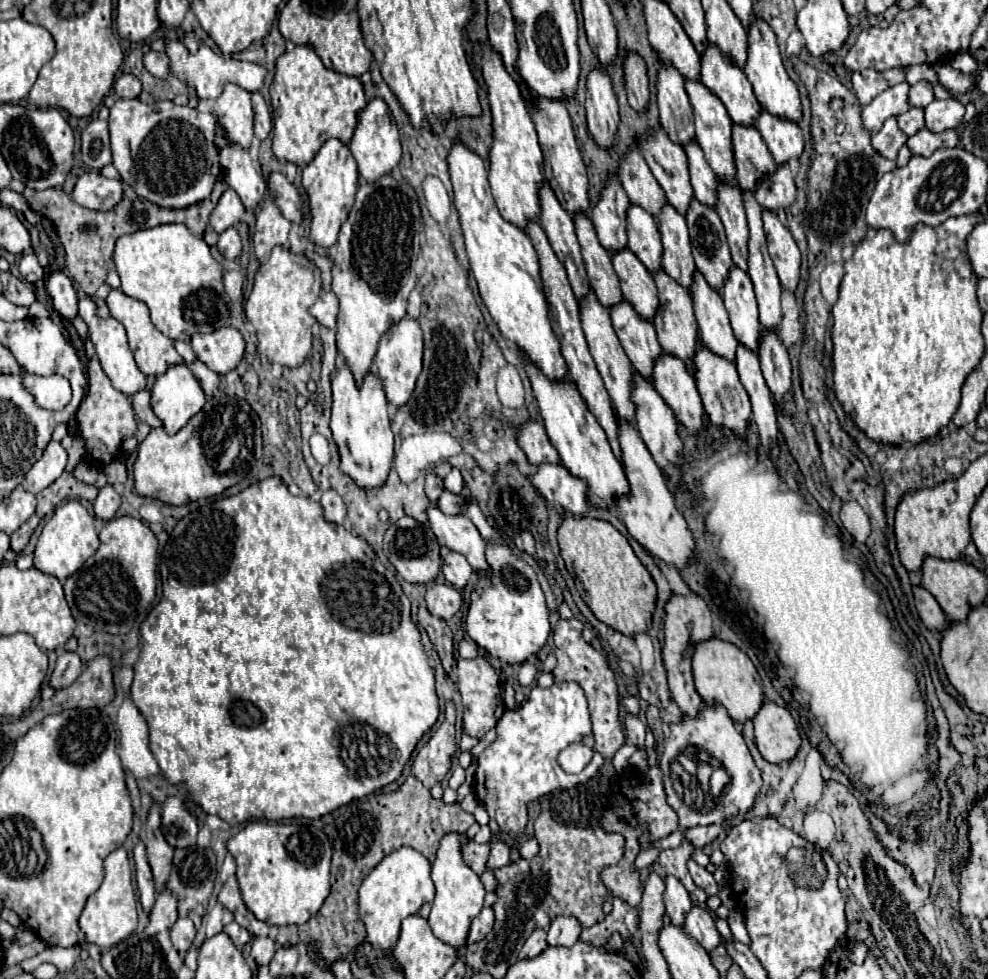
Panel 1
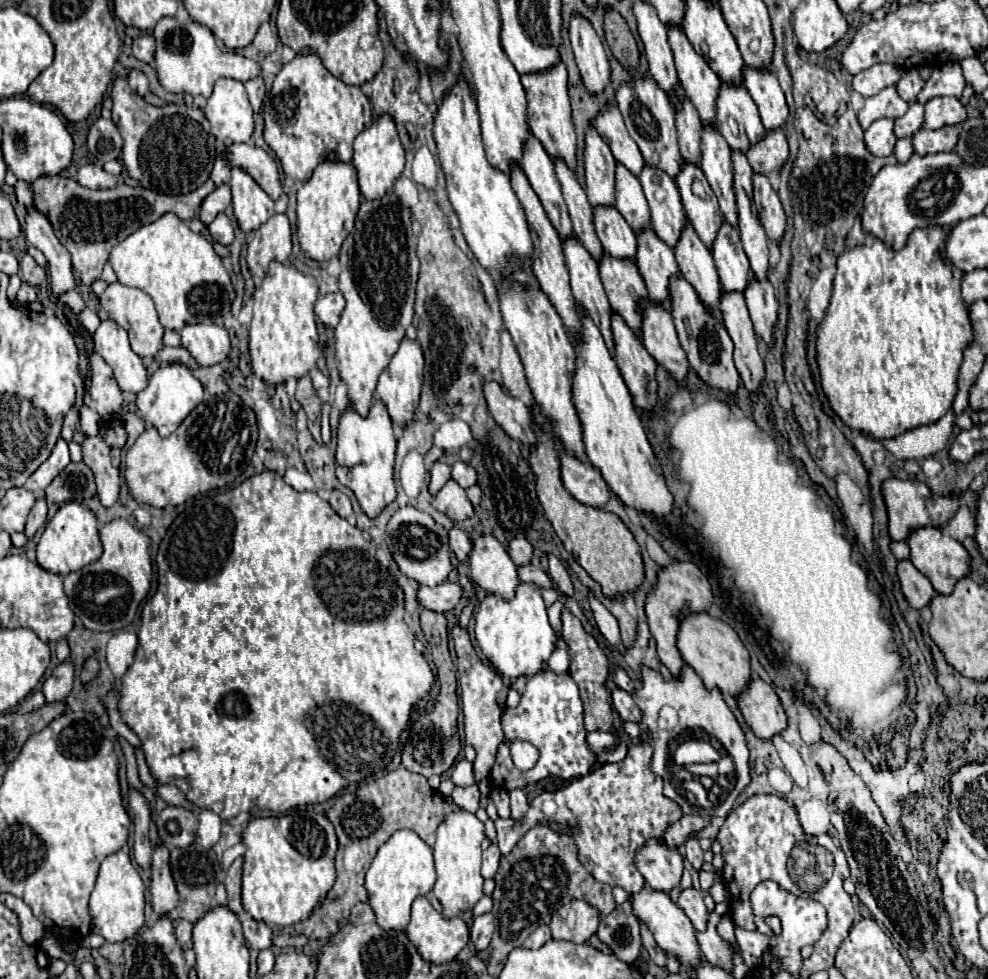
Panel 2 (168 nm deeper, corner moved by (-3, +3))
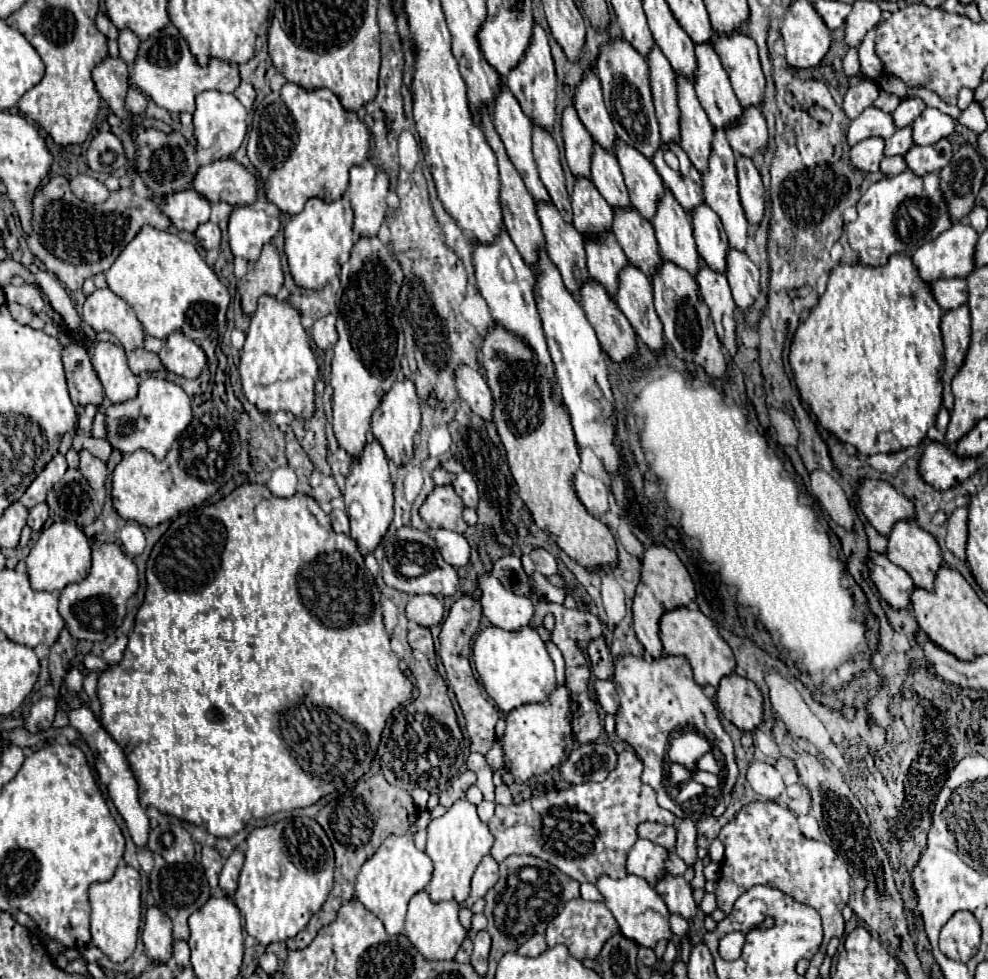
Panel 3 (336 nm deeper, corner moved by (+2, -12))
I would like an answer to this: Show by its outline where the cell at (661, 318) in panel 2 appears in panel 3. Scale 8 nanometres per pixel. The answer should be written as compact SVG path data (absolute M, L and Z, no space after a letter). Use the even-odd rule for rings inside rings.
M632 265L622 269L616 303L630 321L630 325L634 327L636 335L642 339L642 343L656 355L662 355L664 353L662 323L654 309L650 279L640 269Z

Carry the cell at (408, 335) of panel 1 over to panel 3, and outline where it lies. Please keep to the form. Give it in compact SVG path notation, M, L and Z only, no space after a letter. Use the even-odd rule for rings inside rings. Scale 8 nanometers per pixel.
M410 379L396 381L392 389L384 393L380 407L372 415L372 435L380 441L388 459L392 459L396 465L404 465L412 459L414 435L418 429L420 429L420 407L416 387Z

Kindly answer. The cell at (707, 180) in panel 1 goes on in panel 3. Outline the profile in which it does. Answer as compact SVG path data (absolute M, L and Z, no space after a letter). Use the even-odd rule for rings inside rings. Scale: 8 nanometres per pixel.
M654 47L654 51L650 53L648 67L650 67L650 85L654 95L656 117L660 123L662 143L680 145L680 107L678 107L678 89L674 71L658 47Z

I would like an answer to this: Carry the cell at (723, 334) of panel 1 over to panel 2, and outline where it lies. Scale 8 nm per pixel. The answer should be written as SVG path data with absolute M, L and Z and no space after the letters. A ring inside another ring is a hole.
M685 222L685 228L673 248L679 270L683 276L693 284L693 288L699 292L699 298L713 310L715 318L719 318L719 296L721 296L721 282L719 274L713 262L713 254L707 250L707 246L699 240L695 228L691 228L691 222Z

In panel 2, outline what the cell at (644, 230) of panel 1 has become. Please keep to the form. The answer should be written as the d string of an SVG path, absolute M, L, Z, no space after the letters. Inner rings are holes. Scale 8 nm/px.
M619 162L615 168L615 208L635 232L649 226L651 214L639 178Z

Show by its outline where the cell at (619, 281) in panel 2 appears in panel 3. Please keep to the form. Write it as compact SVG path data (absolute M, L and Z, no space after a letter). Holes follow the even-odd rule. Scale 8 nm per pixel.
M606 233L598 239L586 239L586 257L590 279L600 283L610 297L618 291L618 275L628 267L628 259L618 247L612 233Z

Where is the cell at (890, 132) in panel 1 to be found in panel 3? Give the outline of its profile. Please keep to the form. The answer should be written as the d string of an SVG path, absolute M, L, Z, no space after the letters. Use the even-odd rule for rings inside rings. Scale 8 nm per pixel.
M870 137L856 143L856 147L850 149L850 161L860 171L866 171L866 173L880 171L880 161L884 157L882 151L884 151L884 139Z

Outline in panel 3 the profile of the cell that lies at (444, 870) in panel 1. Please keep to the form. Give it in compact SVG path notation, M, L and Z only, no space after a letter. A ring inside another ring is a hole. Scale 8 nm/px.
M456 801L444 817L432 819L428 825L428 843L426 853L434 863L432 881L428 885L428 895L434 903L440 901L456 901L458 905L466 905L466 899L470 897L470 879L482 861L484 855L490 853L494 837L488 831L488 825L484 825L478 815L476 807L470 801Z

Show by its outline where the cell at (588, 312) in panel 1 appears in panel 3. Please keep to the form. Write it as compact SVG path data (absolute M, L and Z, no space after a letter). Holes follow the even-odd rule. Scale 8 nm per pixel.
M550 203L536 205L538 219L546 237L546 251L550 261L562 273L564 285L572 295L580 293L580 287L588 281L586 251L582 235L568 223L564 223L558 209Z

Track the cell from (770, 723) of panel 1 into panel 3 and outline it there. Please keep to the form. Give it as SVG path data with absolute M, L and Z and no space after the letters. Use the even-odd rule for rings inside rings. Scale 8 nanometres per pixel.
M736 673L722 679L716 695L722 715L732 721L740 731L754 731L762 725L764 699L760 689Z

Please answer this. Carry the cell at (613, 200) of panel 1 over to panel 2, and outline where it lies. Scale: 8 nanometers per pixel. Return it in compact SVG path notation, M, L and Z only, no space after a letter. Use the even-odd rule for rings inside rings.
M589 124L585 130L585 192L593 206L613 206L615 204L615 158L597 130Z

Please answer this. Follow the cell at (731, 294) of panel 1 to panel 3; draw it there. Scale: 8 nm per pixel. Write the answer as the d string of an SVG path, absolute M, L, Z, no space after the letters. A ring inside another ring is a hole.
M700 205L692 213L692 225L694 225L696 247L704 263L712 271L726 273L726 257L728 257L730 245L728 245L728 239L718 215L710 207Z

